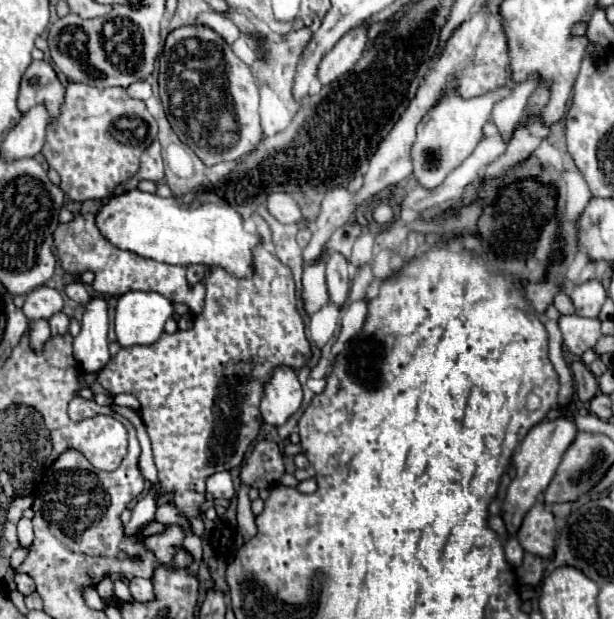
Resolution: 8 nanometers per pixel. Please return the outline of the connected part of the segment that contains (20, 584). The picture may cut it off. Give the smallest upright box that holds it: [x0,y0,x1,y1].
[16,573,34,597]

